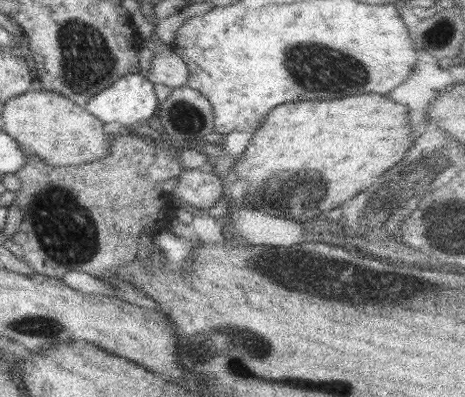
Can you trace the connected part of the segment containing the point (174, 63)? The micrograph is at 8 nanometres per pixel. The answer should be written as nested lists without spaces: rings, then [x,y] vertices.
[[[157,41],[152,46],[154,59],[150,63],[147,78],[154,84],[180,88],[188,82],[190,76],[186,63],[176,54],[170,46]]]

